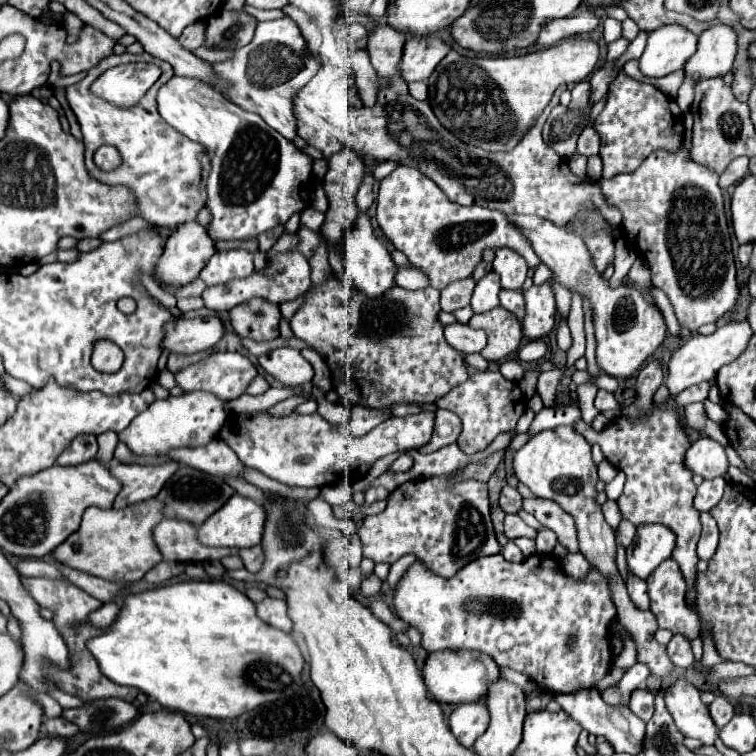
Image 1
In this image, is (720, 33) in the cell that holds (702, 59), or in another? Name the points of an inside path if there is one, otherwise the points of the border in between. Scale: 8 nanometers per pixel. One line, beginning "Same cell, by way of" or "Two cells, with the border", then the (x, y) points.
Same cell, by way of (707, 48)

